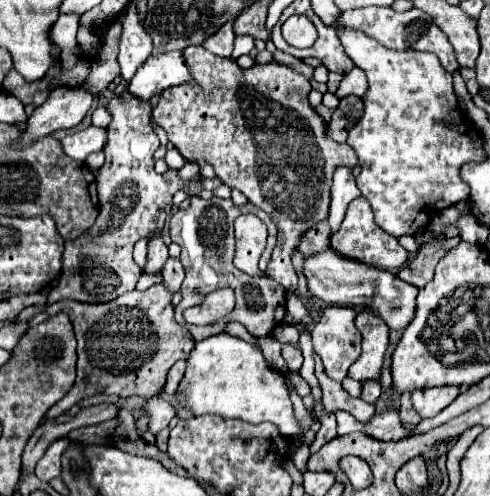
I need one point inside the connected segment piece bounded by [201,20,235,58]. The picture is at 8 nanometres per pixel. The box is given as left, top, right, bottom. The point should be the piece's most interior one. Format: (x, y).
(221, 43)

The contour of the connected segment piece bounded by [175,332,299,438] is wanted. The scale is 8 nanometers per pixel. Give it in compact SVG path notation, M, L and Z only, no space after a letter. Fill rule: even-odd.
M225 332L195 344L187 358L187 370L175 396L197 416L219 414L223 418L241 418L251 424L271 422L279 428L279 434L287 438L299 432L283 376L265 362L257 346Z

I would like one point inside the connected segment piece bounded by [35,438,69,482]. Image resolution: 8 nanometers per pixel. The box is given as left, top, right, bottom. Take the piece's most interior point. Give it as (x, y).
(49, 467)

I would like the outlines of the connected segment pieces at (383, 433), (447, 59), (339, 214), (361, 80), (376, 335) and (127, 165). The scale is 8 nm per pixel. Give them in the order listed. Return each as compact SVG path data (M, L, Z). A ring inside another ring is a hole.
M337 412L335 418L339 424L337 428L339 434L349 434L349 432L359 430L363 434L386 442L396 442L405 436L405 430L401 426L401 418L397 412L379 412L369 422L359 422L351 418L349 414L341 414L341 412ZM343 424L345 424L345 432L343 432Z
M369 6L369 8L355 8L355 10L343 12L339 22L343 26L349 26L349 28L365 32L367 36L379 40L383 46L387 46L391 50L423 50L423 52L433 52L433 54L439 56L439 60L441 60L445 70L455 72L459 68L459 64L455 62L455 50L451 50L451 44L447 42L447 36L443 32L439 32L439 26L435 26L431 16L425 14L423 10L411 8L409 12L395 12L389 6L383 6L383 8Z
M339 166L333 174L333 186L331 186L331 210L329 210L329 224L333 230L337 230L337 226L341 224L347 206L351 204L351 200L355 200L357 196L361 196L357 184L355 184L355 176L351 172L351 168L347 166Z
M353 68L353 72L349 72L349 74L341 80L341 84L339 84L335 96L337 96L337 98L343 98L343 96L347 96L347 94L363 96L365 92L367 92L367 78L365 78L365 72L359 70L359 68Z
M359 312L355 316L355 326L363 336L363 350L361 356L351 364L351 370L347 374L349 378L359 382L381 382L385 352L389 346L389 328L381 318L373 316L371 312Z
M125 88L109 100L107 110L111 114L111 122L107 126L109 140L103 148L105 164L97 176L99 216L95 220L95 232L85 232L75 242L65 242L61 278L57 288L49 292L47 304L65 298L101 304L135 290L141 276L141 270L131 256L135 242L161 232L177 190L183 186L187 186L193 194L203 190L199 186L201 176L183 182L179 180L177 170L169 170L165 174L157 174L153 170L153 154L159 148L159 138L151 126L151 102L143 102L133 94L127 94Z

